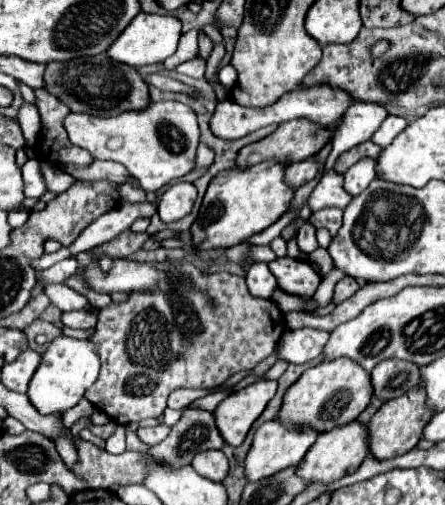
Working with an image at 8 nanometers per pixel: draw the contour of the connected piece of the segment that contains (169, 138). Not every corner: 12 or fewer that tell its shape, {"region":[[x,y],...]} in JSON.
{"region":[[154,102],[112,118],[70,112],[92,158],[158,192],[196,166],[196,114]]}

